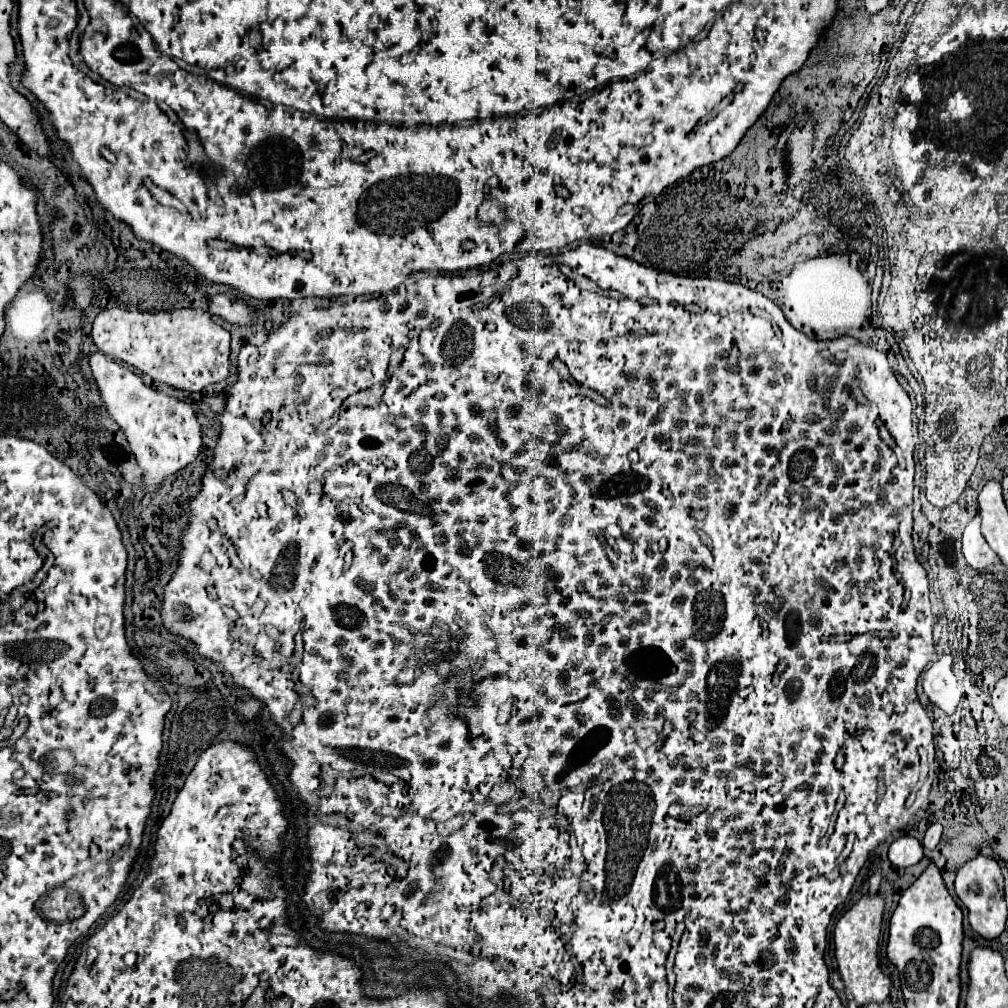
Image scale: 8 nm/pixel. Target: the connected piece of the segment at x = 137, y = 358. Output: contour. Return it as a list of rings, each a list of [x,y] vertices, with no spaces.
[[[103,309],[95,321],[91,337],[99,351],[141,369],[151,379],[183,391],[201,391],[229,375],[229,331],[217,325],[207,311],[127,311]]]

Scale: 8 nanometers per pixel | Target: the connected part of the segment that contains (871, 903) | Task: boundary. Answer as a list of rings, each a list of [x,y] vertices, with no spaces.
[[[865,895],[859,899],[835,925],[835,959],[839,965],[841,979],[845,987],[853,993],[857,1007],[865,1007],[869,1003],[885,1003],[891,991],[891,979],[881,971],[877,959],[877,945],[883,921],[883,899],[879,895]]]

